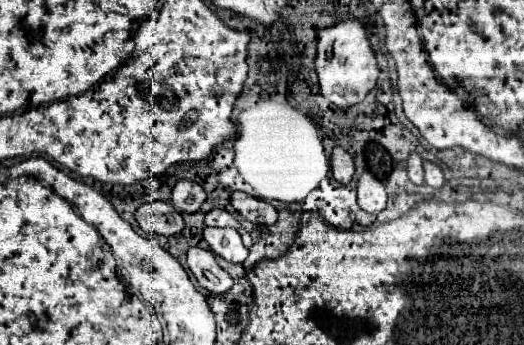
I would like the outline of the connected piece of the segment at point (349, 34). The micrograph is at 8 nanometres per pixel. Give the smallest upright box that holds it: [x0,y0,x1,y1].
[315,18,379,108]

